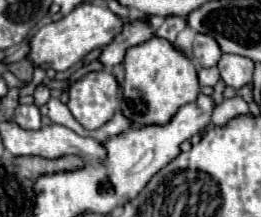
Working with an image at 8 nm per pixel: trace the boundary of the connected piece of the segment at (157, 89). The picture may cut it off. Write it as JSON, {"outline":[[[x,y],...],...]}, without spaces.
{"outline":[[[153,37],[141,45],[133,45],[127,49],[123,59],[125,71],[125,93],[123,93],[123,107],[121,111],[133,121],[133,127],[167,123],[175,111],[195,101],[199,95],[199,79],[195,61],[175,47],[175,43]]]}

